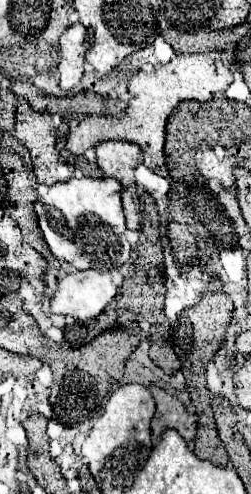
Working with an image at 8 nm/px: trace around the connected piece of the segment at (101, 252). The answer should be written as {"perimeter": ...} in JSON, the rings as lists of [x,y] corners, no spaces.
{"perimeter":[[[73,177],[67,183],[55,183],[37,199],[35,213],[51,253],[71,263],[75,269],[109,271],[129,261],[131,245],[125,237],[127,227],[121,207],[121,183],[117,179]]]}

